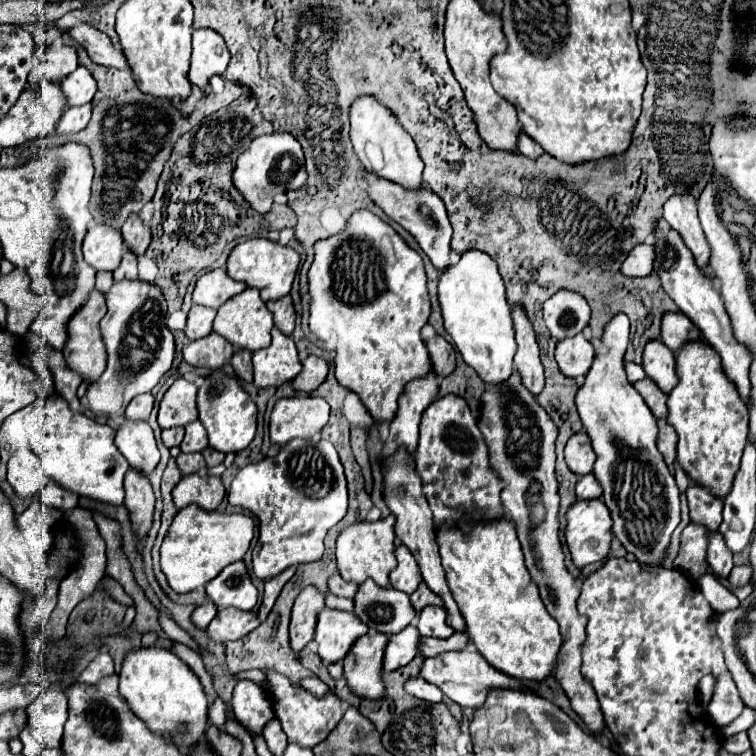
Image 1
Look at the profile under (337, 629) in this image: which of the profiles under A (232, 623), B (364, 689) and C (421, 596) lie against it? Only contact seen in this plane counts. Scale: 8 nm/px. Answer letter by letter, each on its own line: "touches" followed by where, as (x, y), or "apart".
A: apart
B: touches (353, 645)
C: apart

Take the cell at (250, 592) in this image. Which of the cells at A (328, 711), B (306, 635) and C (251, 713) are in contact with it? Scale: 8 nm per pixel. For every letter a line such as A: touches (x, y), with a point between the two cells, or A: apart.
A: apart
B: apart
C: apart

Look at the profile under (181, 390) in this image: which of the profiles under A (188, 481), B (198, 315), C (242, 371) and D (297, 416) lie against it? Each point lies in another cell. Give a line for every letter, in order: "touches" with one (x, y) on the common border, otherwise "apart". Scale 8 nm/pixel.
A: apart
B: apart
C: apart
D: apart

